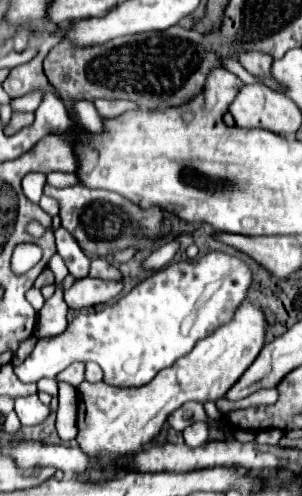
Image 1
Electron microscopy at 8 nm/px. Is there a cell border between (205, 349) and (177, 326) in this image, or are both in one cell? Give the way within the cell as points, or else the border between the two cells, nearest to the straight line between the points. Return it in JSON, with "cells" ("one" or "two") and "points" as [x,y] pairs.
{"cells":"two","points":[[154,378],[160,370],[173,366],[176,360],[188,355],[196,345],[196,342],[206,339],[220,326],[230,322],[239,306]]}

